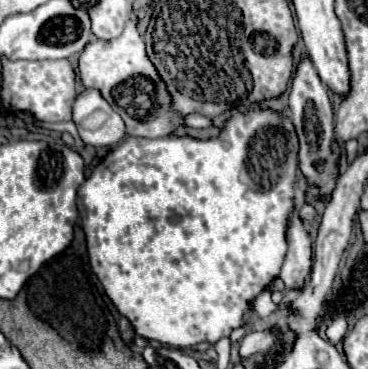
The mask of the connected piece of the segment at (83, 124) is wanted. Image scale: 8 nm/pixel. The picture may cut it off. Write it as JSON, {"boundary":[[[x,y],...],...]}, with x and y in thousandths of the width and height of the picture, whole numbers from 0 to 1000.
{"boundary":[[[226,241],[198,274],[198,333],[231,393],[296,398],[340,371],[334,322],[264,241]]]}

